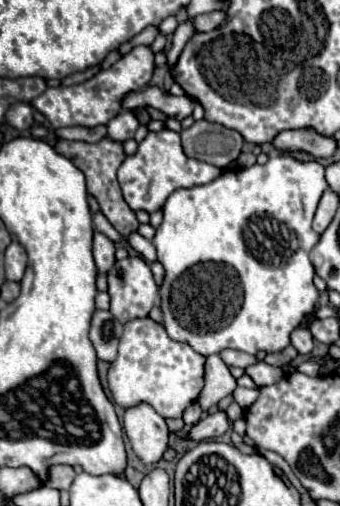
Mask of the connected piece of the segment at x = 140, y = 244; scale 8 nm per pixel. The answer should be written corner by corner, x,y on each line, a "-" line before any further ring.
135,233
135,235
129,237
129,245
131,245
139,255
143,255
143,259
145,259
147,263
151,263
151,261
157,259
157,257
155,257
155,247
153,247
153,243
147,241
145,237
141,237
139,233

